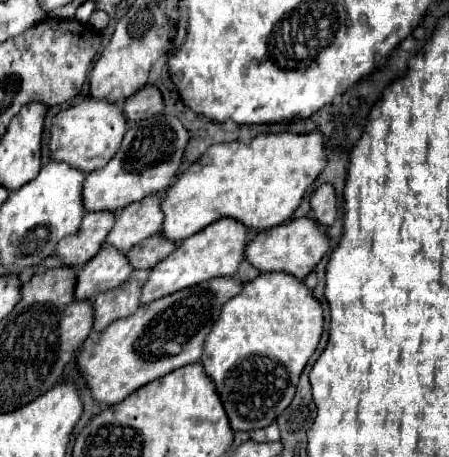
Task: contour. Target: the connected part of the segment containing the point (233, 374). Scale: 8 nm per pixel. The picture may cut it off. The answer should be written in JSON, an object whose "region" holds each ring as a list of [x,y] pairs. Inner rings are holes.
{"region":[[[261,273],[257,279],[249,281],[239,295],[225,303],[217,323],[213,325],[213,331],[205,339],[201,363],[217,385],[233,431],[267,427],[289,407],[299,375],[319,345],[323,323],[323,307],[313,297],[313,291],[301,279],[289,273]]]}

